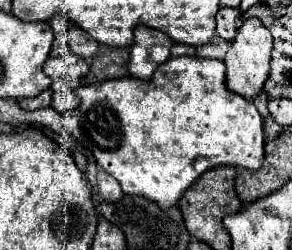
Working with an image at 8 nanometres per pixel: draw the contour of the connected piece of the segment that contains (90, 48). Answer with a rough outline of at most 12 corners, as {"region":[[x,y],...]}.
{"region":[[69,27],[69,49],[89,59],[99,43],[79,27]]}

